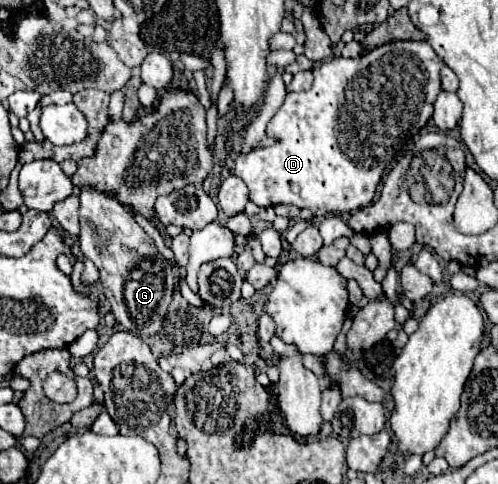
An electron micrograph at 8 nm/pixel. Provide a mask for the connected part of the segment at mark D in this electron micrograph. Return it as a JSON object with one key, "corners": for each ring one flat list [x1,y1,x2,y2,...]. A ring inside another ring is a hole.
{"corners":[[397,41,397,43,387,43,381,45,369,53,363,53,361,57,355,59,345,59,345,57,333,57,333,59,325,59,323,63,313,67,313,85,309,91,301,91,301,93,289,93,283,101,283,105,279,107,279,111,273,115,273,119,267,125,267,135,273,137,277,143,265,149,255,149,251,153,241,153,239,159,235,161,235,175,241,177,247,187,249,187,249,199,259,205,259,207,271,207,271,205,295,205,299,209,311,209,313,215,317,219,325,217,327,213,345,213,345,211,353,211,359,207,367,207,373,201,375,189,381,181,383,171,387,169,387,165,393,161,393,157,397,155,397,151,401,151,407,141,419,133,419,129,431,119,433,115,433,103,437,99,437,95,441,93,441,81,439,81,439,71,443,67,443,59,433,51,433,47,427,41]]}

